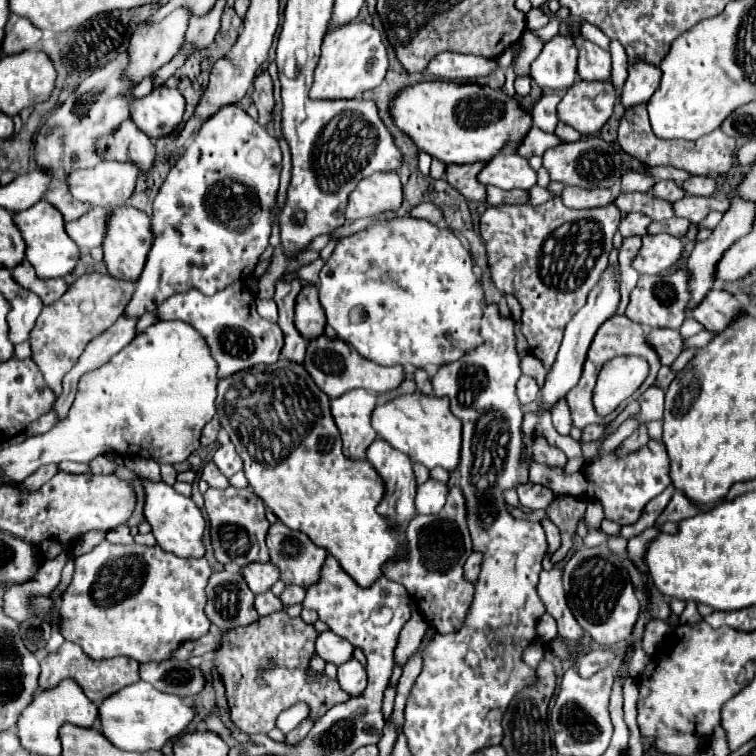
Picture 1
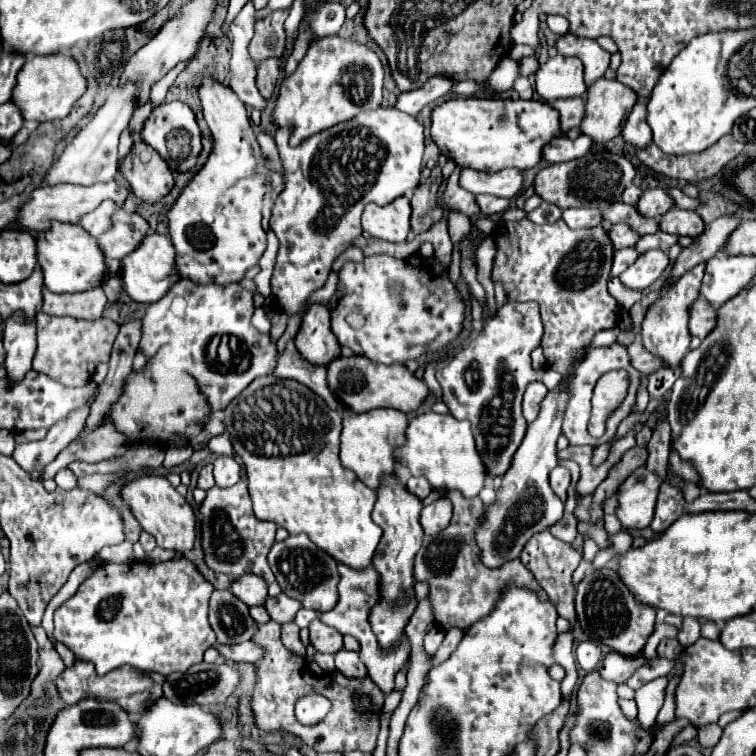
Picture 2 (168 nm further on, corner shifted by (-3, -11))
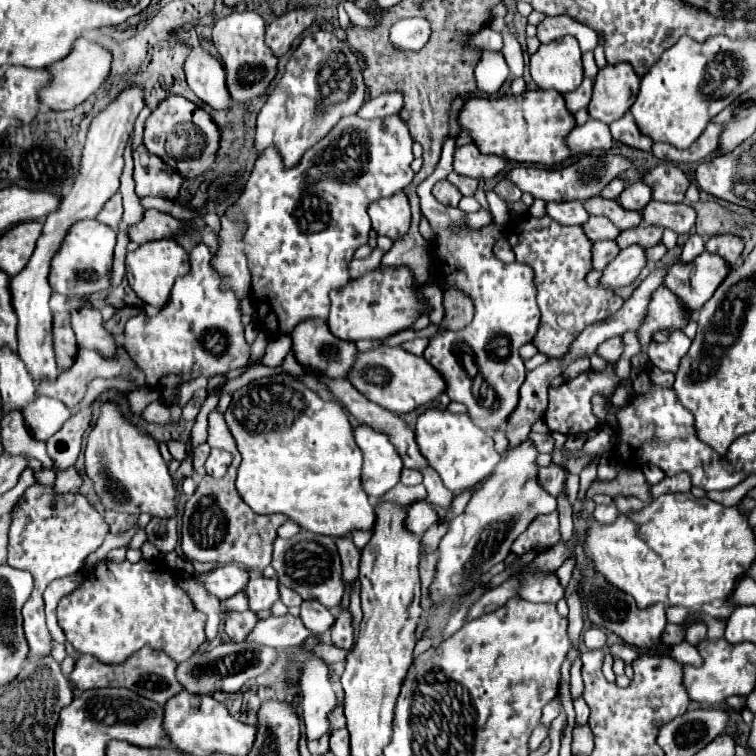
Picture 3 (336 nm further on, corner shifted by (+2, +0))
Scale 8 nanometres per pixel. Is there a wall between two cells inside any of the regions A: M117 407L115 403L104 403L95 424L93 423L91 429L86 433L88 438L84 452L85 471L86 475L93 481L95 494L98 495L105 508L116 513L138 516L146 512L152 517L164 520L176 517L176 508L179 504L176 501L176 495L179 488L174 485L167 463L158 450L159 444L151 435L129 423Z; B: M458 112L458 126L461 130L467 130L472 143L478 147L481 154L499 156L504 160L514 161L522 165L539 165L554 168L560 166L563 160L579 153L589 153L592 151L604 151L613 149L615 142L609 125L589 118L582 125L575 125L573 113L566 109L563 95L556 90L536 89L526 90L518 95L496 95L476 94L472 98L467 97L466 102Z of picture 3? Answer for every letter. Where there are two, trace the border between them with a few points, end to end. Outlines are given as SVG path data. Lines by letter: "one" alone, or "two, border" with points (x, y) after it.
A: one
B: two, border (574, 124), (564, 139), (565, 145), (573, 154)

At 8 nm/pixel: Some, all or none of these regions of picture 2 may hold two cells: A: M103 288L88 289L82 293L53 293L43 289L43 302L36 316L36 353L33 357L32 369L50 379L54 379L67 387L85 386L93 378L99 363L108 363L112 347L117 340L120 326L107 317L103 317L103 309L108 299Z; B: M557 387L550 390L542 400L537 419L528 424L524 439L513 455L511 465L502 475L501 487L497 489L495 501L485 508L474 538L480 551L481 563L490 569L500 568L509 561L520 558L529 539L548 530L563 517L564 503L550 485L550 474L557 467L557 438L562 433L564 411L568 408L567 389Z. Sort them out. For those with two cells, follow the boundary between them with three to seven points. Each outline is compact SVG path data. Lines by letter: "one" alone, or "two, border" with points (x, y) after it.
A: two, border (40, 310), (42, 309), (48, 314), (68, 315), (83, 319), (102, 317)
B: one

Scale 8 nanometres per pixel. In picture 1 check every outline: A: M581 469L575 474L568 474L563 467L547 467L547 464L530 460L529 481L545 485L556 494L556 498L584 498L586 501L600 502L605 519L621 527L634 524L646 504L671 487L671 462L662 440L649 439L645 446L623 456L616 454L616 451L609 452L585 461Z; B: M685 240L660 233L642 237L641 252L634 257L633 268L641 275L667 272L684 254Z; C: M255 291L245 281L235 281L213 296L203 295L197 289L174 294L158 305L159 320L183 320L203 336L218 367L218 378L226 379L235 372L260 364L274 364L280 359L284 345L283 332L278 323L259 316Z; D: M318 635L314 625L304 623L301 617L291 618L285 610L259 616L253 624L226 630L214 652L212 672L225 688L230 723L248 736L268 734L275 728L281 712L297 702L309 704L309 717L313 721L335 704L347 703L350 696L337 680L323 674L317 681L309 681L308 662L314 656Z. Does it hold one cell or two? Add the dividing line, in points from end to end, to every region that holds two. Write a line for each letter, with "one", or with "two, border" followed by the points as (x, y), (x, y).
A: one
B: one
C: one
D: one

